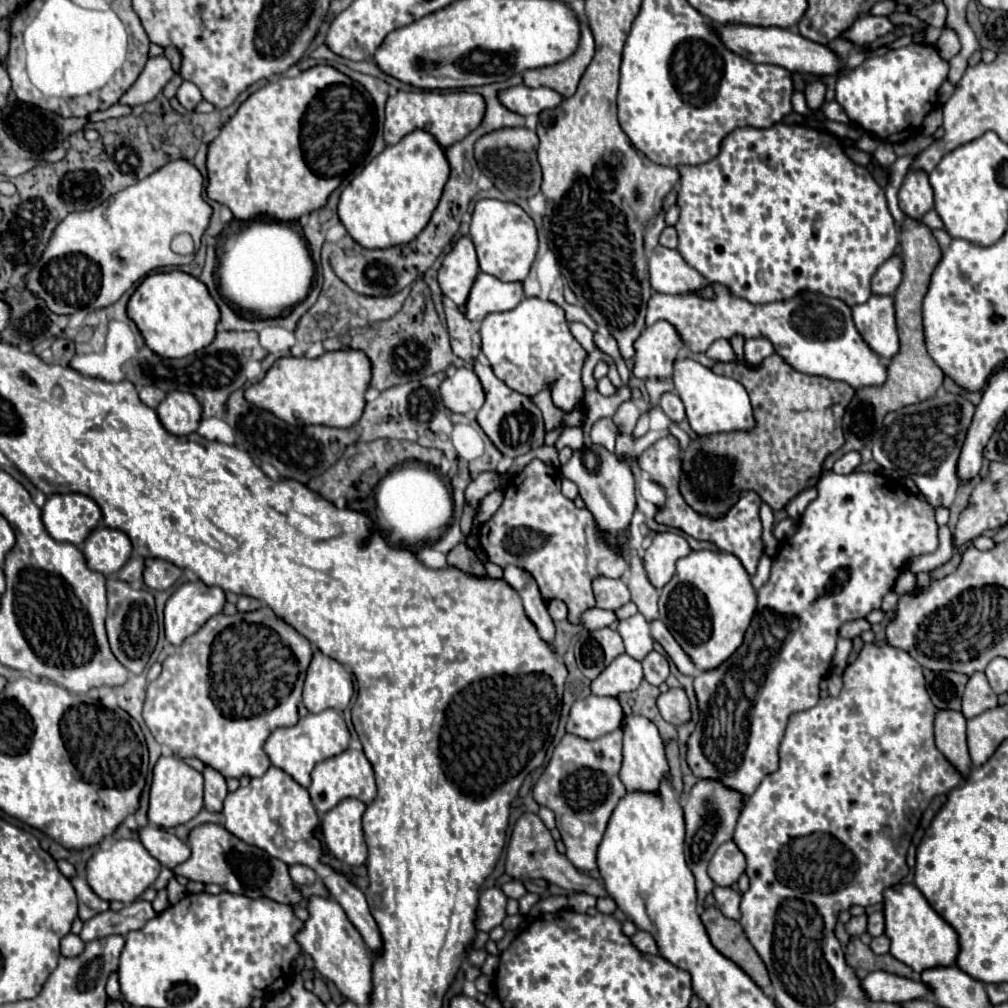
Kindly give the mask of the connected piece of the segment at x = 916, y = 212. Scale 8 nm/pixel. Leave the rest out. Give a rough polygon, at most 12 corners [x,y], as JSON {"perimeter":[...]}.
{"perimeter":[[907,172],[899,208],[917,222],[933,210],[925,172]]}

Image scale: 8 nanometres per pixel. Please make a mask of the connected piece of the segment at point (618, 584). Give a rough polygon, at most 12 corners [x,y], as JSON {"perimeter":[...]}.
{"perimeter":[[623,580],[593,582],[597,608],[617,610],[631,600]]}

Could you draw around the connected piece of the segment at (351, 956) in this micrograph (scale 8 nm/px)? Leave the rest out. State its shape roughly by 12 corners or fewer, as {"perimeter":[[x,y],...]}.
{"perimeter":[[331,898],[309,900],[297,942],[317,972],[369,1006],[369,950]]}

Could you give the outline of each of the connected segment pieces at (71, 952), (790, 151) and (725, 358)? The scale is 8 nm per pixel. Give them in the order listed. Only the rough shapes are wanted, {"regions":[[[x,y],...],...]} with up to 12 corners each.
{"regions":[[[77,934],[61,940],[61,954],[71,958],[81,954],[85,942]],[[835,134],[679,168],[679,254],[753,304],[871,296],[899,232]],[[729,340],[713,342],[705,354],[715,362],[735,360]]]}

